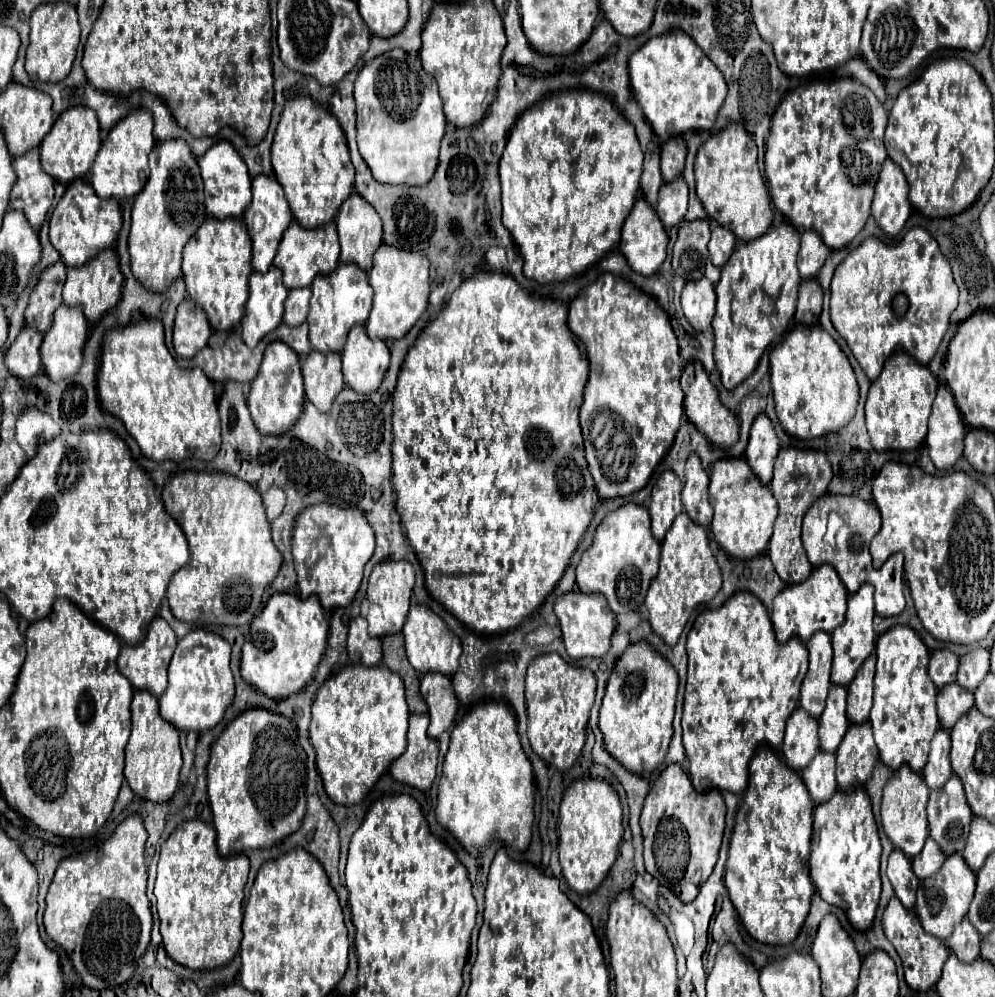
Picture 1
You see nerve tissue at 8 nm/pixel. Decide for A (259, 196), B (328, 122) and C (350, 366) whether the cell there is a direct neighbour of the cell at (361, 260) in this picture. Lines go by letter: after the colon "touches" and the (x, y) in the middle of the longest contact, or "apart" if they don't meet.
A: apart
B: touches (341, 204)
C: apart

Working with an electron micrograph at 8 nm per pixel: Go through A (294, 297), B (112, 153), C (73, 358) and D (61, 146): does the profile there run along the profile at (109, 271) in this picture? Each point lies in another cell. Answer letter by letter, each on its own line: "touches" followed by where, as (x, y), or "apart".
A: apart
B: apart
C: touches (80, 309)
D: apart

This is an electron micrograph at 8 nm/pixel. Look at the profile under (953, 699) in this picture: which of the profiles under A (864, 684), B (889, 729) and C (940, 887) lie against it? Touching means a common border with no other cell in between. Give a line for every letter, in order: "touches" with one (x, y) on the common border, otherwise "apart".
A: apart
B: touches (935, 708)
C: apart

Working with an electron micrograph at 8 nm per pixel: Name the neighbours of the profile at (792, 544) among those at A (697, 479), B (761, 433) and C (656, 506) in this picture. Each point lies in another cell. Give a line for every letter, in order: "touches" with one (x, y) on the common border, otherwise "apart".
A: apart
B: touches (773, 466)
C: apart

